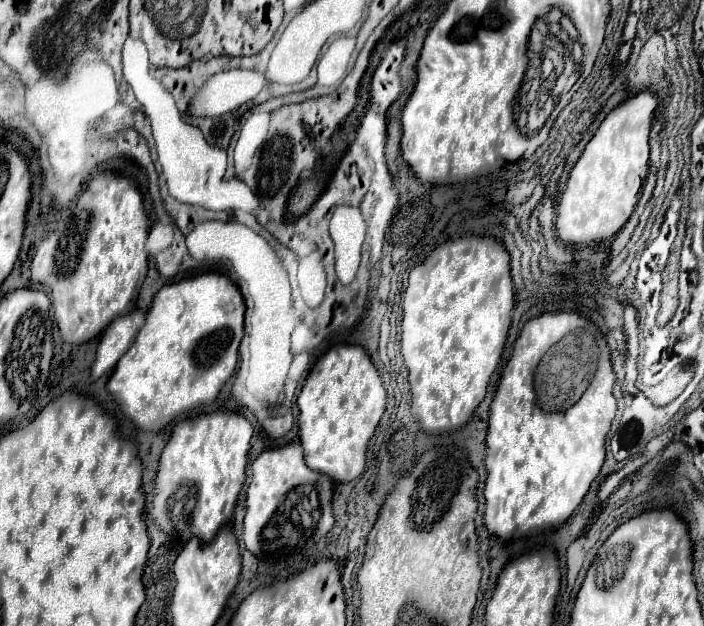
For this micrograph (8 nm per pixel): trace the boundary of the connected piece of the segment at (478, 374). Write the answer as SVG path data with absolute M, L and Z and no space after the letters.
M462 235L436 247L430 257L410 271L402 301L402 355L410 371L412 415L428 433L466 425L486 395L490 375L500 363L514 309L510 255L496 237Z

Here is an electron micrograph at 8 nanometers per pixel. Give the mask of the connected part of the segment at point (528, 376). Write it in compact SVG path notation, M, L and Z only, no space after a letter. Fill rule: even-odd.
M572 311L542 313L540 317L526 321L514 343L512 357L502 371L500 385L490 407L486 435L488 453L484 461L488 471L484 489L484 523L490 533L507 541L520 527L522 534L538 528L558 527L574 513L604 463L604 443L616 413L616 399L612 395L614 381L616 375L610 363L610 347L590 321ZM580 327L594 331L600 347L598 369L584 395L568 411L546 413L536 405L532 385L534 371L542 355L556 341Z

